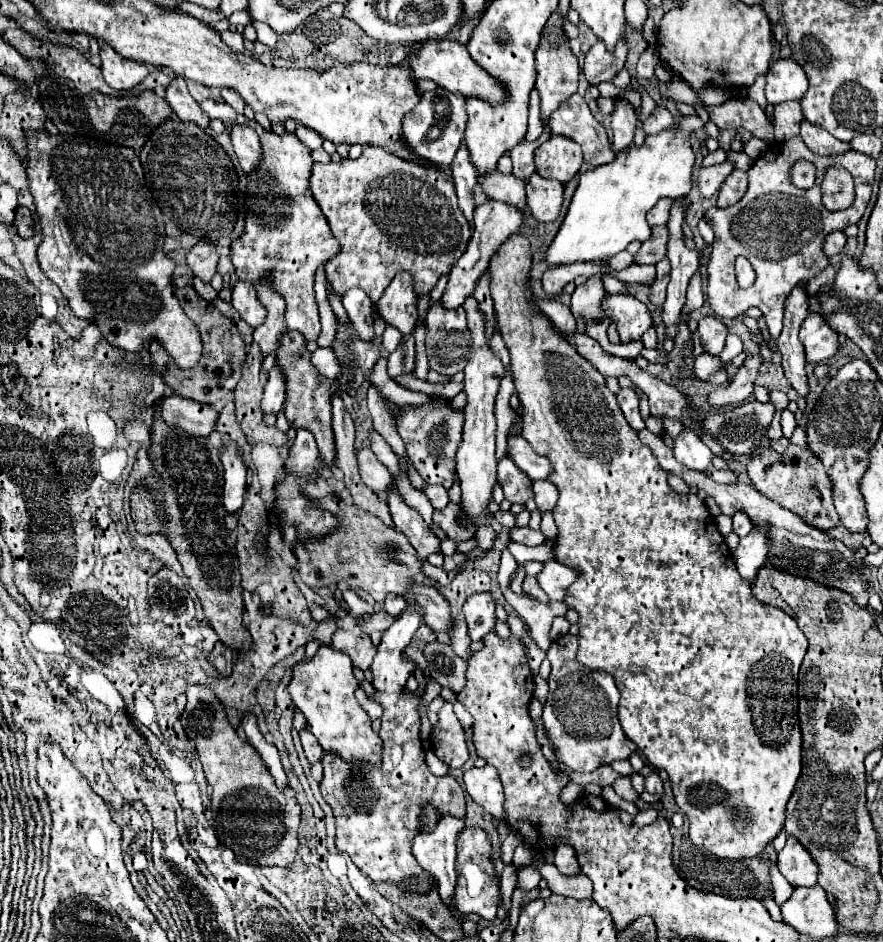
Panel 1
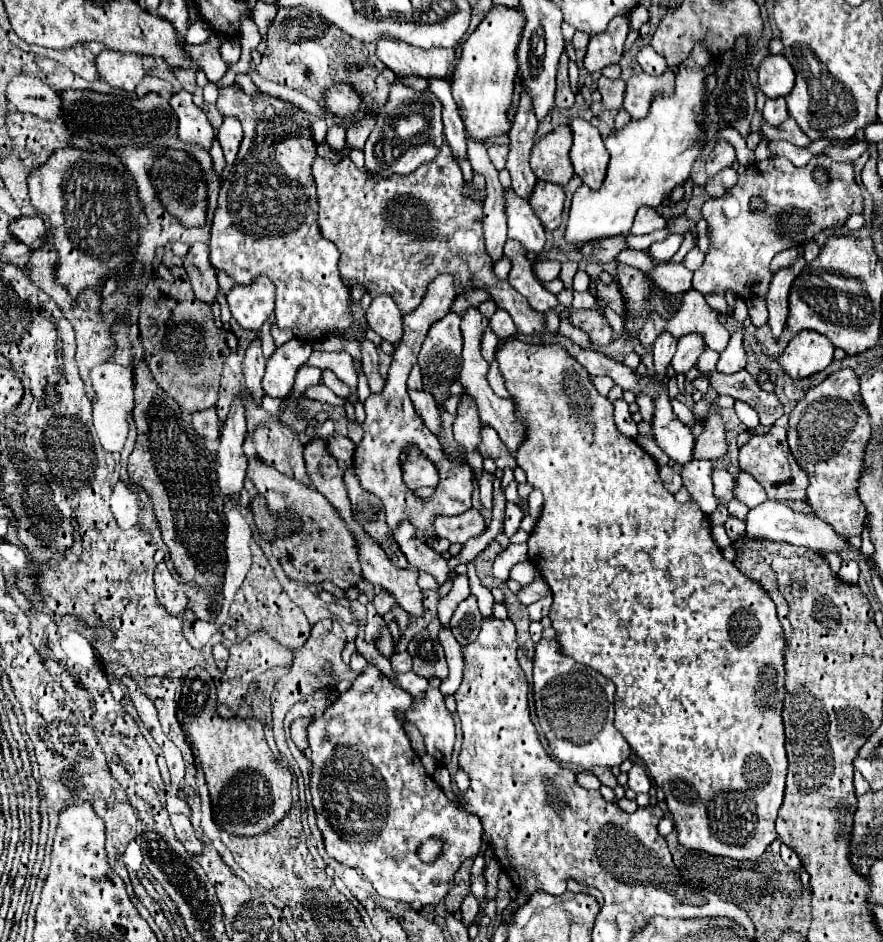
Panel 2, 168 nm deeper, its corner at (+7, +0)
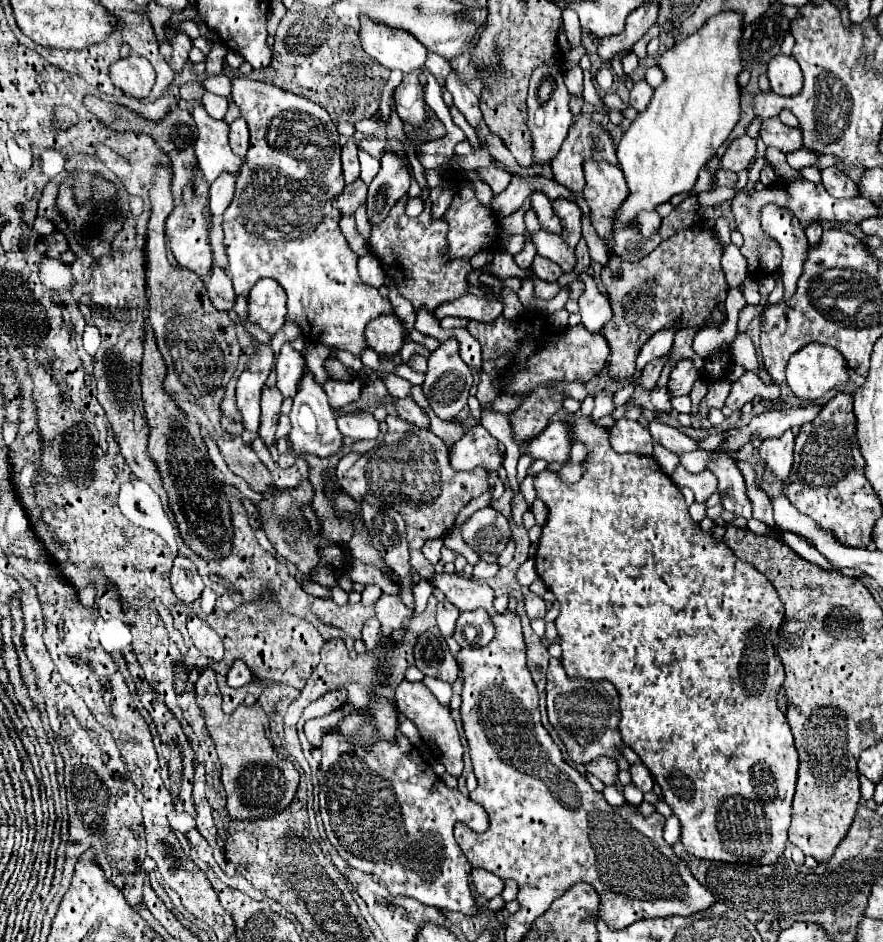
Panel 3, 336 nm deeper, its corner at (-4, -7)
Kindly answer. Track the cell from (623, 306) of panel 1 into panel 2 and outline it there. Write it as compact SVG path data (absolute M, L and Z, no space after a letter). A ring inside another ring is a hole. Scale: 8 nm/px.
M572 309L568 315L568 321L586 331L590 337L592 345L608 345L612 341L612 329L608 325L608 321L598 313L598 311L576 311Z

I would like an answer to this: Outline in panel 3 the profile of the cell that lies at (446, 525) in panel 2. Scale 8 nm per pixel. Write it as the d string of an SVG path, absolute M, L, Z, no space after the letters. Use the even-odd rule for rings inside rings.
M491 506L477 510L471 518L467 518L459 526L459 532L465 544L489 564L497 564L497 556L503 552L511 536L509 522Z

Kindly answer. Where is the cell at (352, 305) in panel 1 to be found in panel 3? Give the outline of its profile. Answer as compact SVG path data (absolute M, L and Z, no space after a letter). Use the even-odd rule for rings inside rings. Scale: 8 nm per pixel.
M403 398L403 400L393 400L391 402L393 406L395 406L395 410L397 410L397 414L403 418L403 420L409 420L409 422L415 422L415 424L419 424L419 426L427 426L429 428L429 418L421 412L421 408L411 400L411 398Z

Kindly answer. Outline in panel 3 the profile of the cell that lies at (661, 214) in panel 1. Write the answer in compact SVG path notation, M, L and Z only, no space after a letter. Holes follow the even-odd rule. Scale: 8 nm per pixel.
M641 212L639 218L637 218L637 222L639 222L639 232L641 232L645 238L649 238L649 236L653 236L653 234L659 232L661 216L659 216L657 212Z

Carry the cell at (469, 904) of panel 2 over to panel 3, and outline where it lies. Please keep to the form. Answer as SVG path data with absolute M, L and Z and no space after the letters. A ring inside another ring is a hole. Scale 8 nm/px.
M473 868L471 878L473 878L475 892L487 900L491 900L503 892L503 880L485 868Z

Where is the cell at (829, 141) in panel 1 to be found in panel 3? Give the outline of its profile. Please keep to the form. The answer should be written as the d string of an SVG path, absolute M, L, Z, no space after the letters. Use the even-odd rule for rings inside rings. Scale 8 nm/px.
M777 116L763 120L761 138L763 138L765 146L779 148L781 152L801 150L801 132L799 132L799 128L789 128L789 126L781 124L781 120Z

